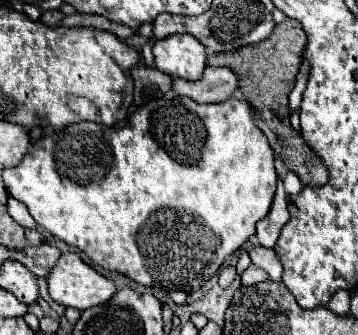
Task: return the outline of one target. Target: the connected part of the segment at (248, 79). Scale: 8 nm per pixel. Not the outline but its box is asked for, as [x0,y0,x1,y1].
[209,19,329,185]

